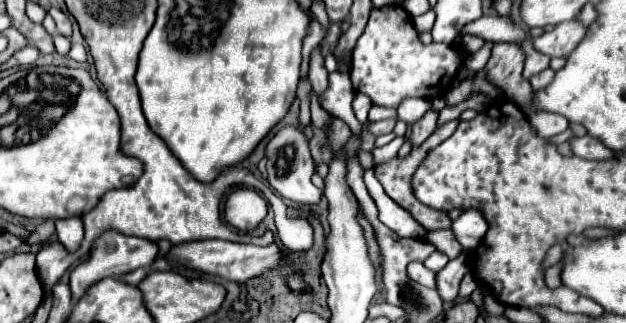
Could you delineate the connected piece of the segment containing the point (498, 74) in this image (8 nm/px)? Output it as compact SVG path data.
M494 44L492 56L486 64L486 74L490 74L490 82L500 86L512 102L516 102L520 108L532 102L534 90L530 82L522 78L526 54L520 44Z

